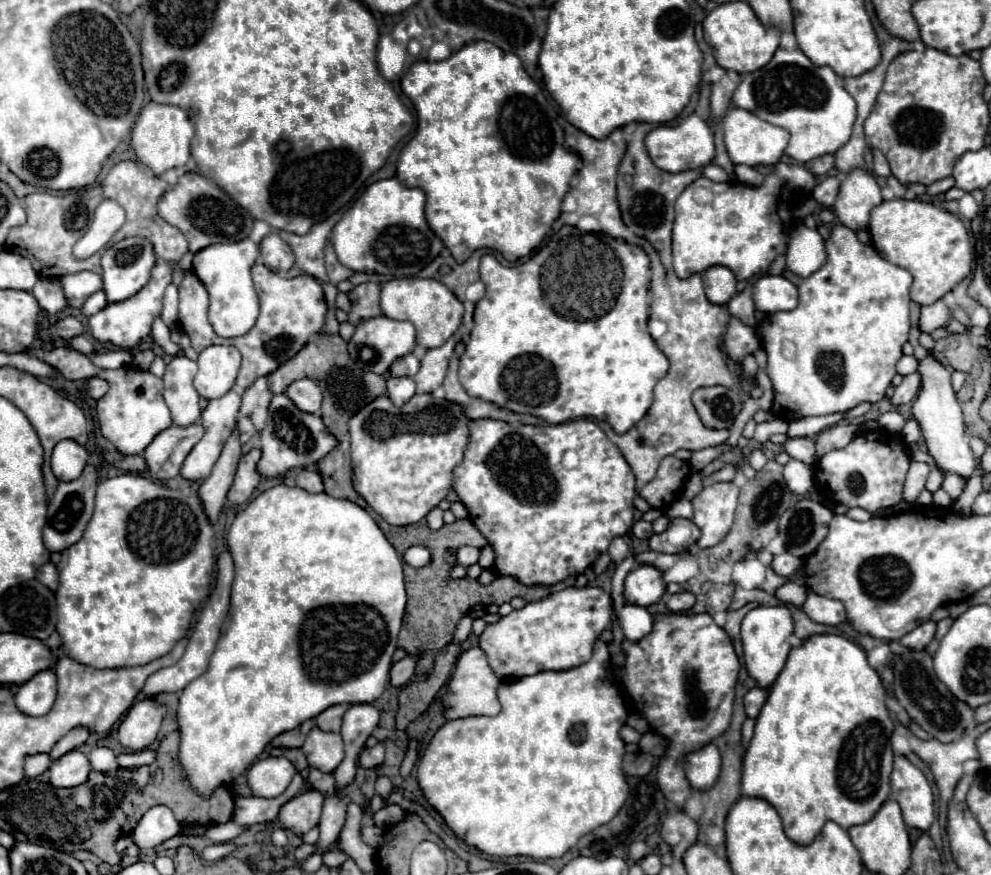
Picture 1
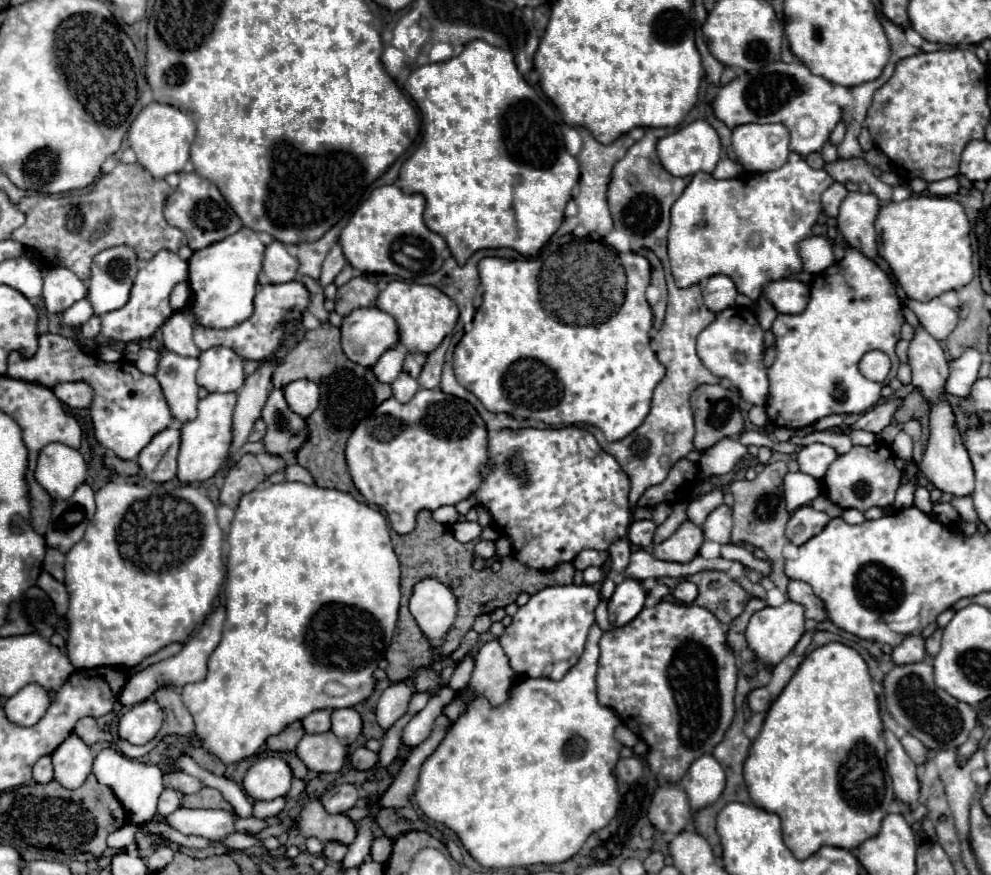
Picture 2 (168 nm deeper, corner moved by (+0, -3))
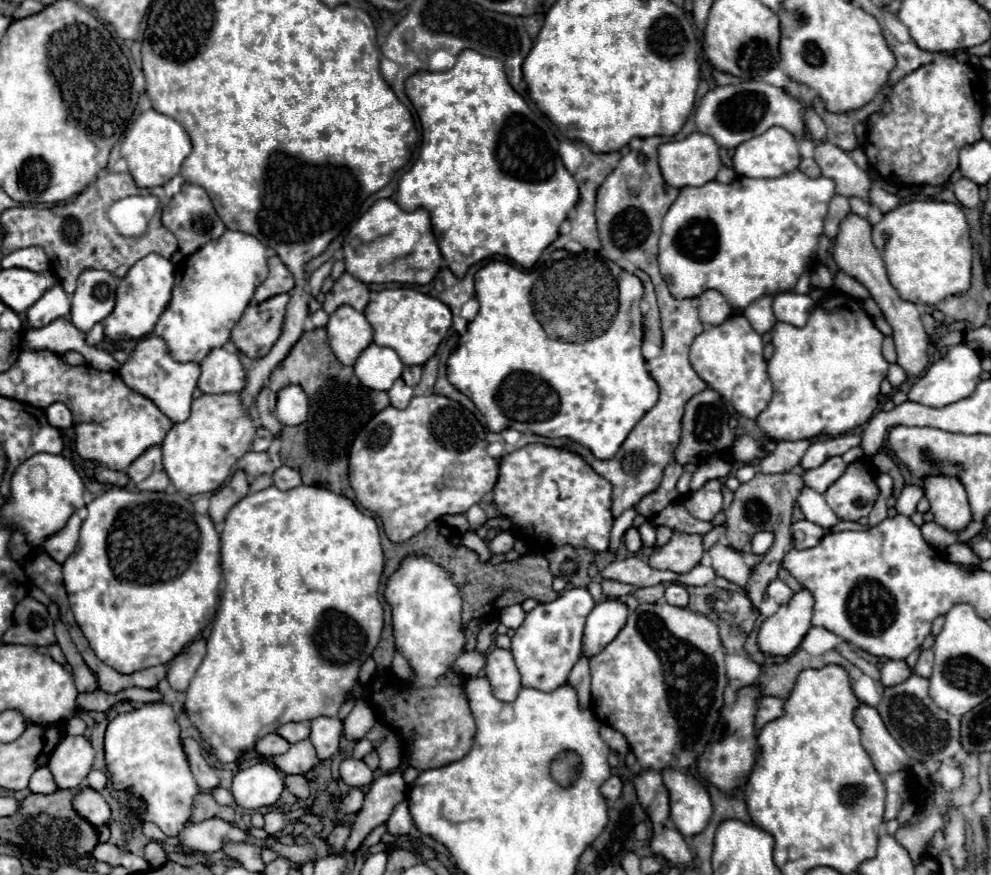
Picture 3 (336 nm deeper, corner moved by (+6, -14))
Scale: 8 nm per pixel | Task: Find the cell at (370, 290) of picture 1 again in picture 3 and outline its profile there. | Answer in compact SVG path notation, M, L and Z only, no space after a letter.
M344 273L336 283L334 289L326 295L326 301L322 309L332 315L340 305L350 305L356 311L364 311L364 307L370 301L370 289L358 279L354 279L350 273Z

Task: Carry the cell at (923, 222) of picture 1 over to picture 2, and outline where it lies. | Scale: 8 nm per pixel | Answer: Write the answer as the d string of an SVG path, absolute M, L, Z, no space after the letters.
M914 194L902 202L888 202L880 208L876 218L876 230L880 234L880 254L890 264L894 276L898 278L900 286L904 288L906 296L912 300L932 300L948 290L958 290L972 282L974 266L972 266L972 252L970 252L970 222L960 202L954 198L940 198L940 196L924 196Z

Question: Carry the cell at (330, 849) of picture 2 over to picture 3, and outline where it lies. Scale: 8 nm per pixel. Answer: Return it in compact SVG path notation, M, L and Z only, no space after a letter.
M336 825L336 827L332 829L332 833L326 837L326 843L328 843L328 847L334 849L336 855L340 855L340 853L344 851L344 843L346 843L348 835L350 835L350 829L348 829L348 827Z

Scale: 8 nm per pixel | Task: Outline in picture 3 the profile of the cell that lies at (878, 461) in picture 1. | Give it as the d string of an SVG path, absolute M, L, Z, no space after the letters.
M870 459L850 463L840 479L836 479L824 493L826 503L836 517L846 521L866 517L872 511L878 495L880 489L876 487L876 467Z

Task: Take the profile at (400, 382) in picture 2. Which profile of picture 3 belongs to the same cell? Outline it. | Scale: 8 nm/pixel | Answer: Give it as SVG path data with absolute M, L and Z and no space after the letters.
M398 379L392 389L388 391L388 397L390 397L390 405L396 407L396 409L406 409L410 399L414 397L414 389L408 387L402 379Z

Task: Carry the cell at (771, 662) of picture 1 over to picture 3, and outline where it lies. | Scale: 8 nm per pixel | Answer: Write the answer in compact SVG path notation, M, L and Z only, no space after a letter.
M802 589L792 597L788 605L782 605L776 615L766 619L758 631L758 647L764 655L788 657L806 631L812 627L812 605L814 599L808 589Z

